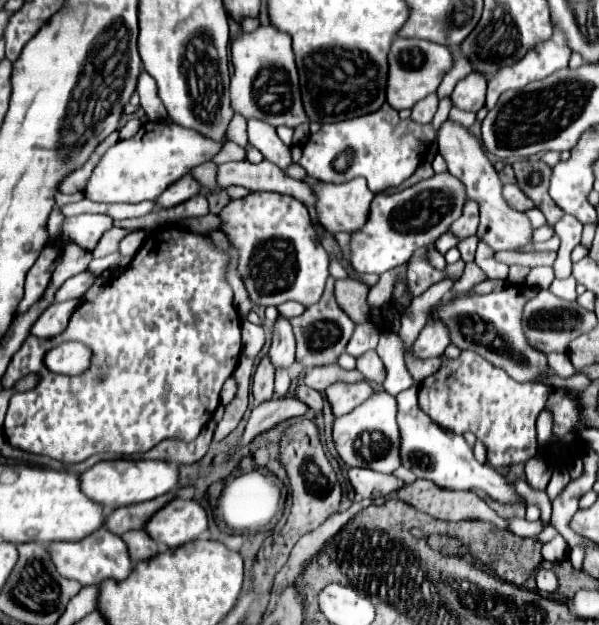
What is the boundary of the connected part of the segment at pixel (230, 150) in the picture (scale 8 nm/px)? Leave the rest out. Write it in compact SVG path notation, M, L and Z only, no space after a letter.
M226 143L222 147L222 151L214 157L214 161L220 165L220 163L226 163L226 161L240 161L240 159L246 159L246 151L236 145L236 143Z

